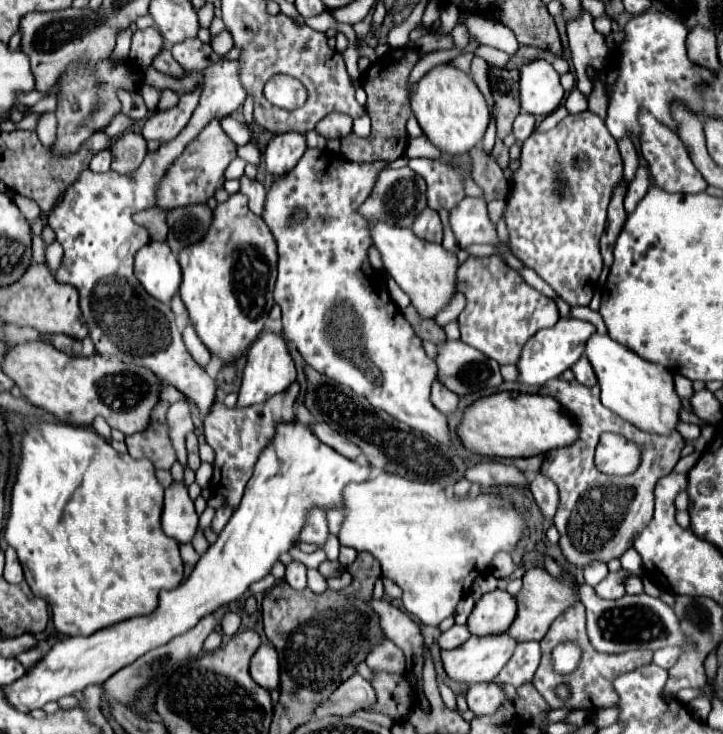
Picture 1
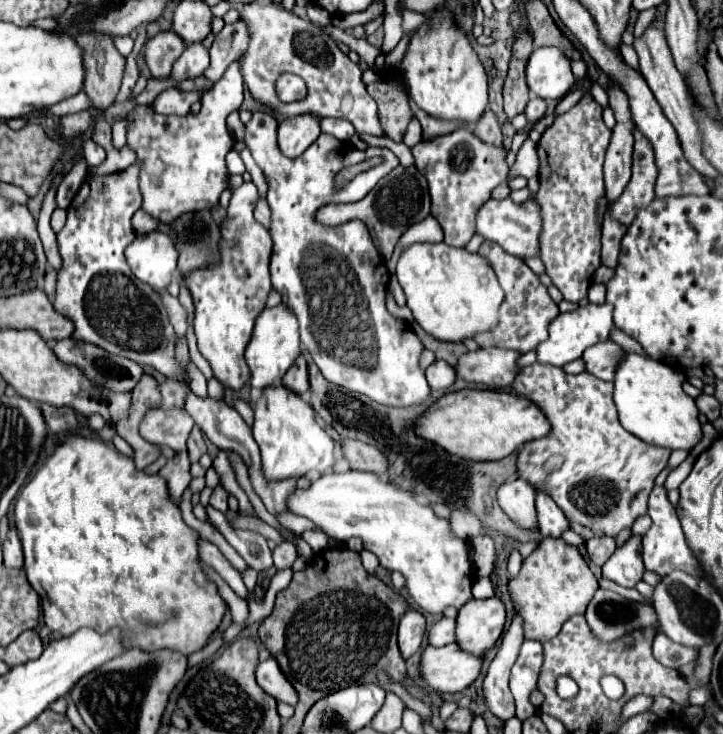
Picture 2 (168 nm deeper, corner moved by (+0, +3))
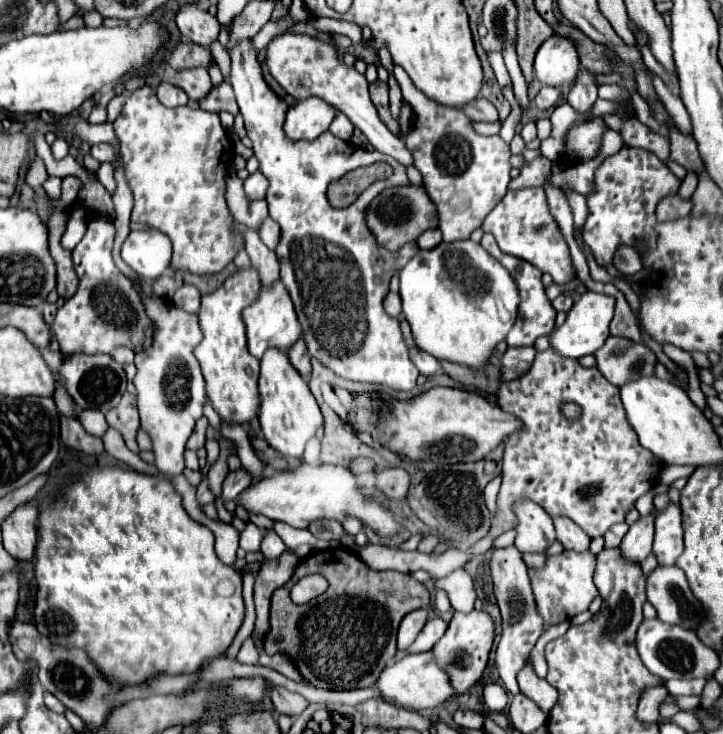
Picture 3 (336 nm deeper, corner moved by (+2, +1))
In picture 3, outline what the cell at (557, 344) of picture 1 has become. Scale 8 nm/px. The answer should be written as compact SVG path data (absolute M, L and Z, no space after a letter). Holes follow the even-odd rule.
M585 291L575 301L571 311L567 313L565 323L549 335L551 349L557 351L561 357L569 357L569 359L579 359L583 355L595 353L605 343L605 339L609 337L609 323L613 319L613 309L615 309L615 299L613 297L593 293L593 291Z

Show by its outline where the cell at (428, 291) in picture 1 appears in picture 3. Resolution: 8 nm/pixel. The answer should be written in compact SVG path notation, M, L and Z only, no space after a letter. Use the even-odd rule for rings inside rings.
M453 241L439 243L429 251L419 251L403 269L401 269L401 287L399 295L403 301L403 313L411 325L415 343L435 355L439 361L461 363L469 367L483 367L491 357L499 341L505 339L517 317L517 285L511 275L501 267L479 243Z

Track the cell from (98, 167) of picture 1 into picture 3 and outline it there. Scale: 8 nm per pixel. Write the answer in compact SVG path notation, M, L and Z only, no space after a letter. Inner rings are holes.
M99 143L99 145L93 145L91 147L91 157L97 159L99 163L103 161L111 161L113 167L115 167L115 155L113 155L113 147L107 145L107 143Z

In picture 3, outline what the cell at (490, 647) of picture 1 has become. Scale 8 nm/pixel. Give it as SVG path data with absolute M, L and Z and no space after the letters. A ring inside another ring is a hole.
M431 651L405 655L397 663L391 663L389 667L385 667L381 673L381 679L377 681L377 687L385 701L391 701L397 707L405 707L405 709L409 707L415 711L435 709L455 695L453 685L449 683L449 675L445 675L445 671L441 671L441 667L437 667L437 661L433 659Z

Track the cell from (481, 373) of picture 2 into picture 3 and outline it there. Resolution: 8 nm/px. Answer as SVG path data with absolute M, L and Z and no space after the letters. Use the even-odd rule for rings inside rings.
M509 347L503 357L501 357L501 383L509 381L509 379L517 379L521 375L525 375L525 371L529 371L529 365L533 363L537 351L535 347Z

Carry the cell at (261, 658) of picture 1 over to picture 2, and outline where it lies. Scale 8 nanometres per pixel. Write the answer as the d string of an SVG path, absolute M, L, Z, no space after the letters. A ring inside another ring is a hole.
M273 657L259 663L259 667L257 667L257 683L259 683L261 689L265 689L277 701L283 701L283 703L287 703L291 707L295 707L297 701L299 701L297 691L287 681L287 677L281 673L281 669L279 669L279 665L277 665L277 661Z

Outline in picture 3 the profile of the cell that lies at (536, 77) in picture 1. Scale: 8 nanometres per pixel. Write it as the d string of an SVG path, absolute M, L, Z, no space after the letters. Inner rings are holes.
M549 37L535 55L535 77L541 85L565 87L571 85L581 69L577 49L565 37Z

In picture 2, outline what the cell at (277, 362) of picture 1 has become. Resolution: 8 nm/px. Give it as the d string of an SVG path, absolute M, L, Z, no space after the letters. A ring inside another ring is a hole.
M279 303L277 307L265 307L255 319L253 335L245 349L245 361L251 369L251 385L257 389L265 389L267 385L279 385L283 373L287 373L299 353L299 329L293 311L285 303Z

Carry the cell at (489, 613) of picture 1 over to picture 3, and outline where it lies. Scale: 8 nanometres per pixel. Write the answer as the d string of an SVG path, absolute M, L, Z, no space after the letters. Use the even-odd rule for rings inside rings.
M471 611L471 613L455 613L443 639L433 647L437 663L449 673L451 685L455 693L467 691L473 683L479 681L483 669L487 667L487 657L495 639L495 623L487 611Z

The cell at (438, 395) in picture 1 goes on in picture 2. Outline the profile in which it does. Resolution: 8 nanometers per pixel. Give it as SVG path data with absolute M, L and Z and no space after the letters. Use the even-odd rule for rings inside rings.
M433 361L427 367L427 383L431 389L443 389L447 391L455 381L455 369L447 365L445 361Z

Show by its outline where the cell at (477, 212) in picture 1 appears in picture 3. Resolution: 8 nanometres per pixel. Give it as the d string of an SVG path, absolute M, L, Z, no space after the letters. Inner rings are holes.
M531 187L521 191L507 191L507 195L499 201L499 205L487 215L481 227L485 233L491 233L497 239L497 245L503 253L529 261L543 273L549 273L555 283L569 283L573 279L573 263L569 255L569 247L549 213L547 197L543 187Z

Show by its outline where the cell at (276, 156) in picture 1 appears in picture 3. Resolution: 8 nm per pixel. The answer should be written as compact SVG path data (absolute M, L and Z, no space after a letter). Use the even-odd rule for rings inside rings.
M309 97L301 103L295 103L285 117L285 135L291 141L313 141L329 129L335 113L337 111L333 111L333 107L321 99Z

